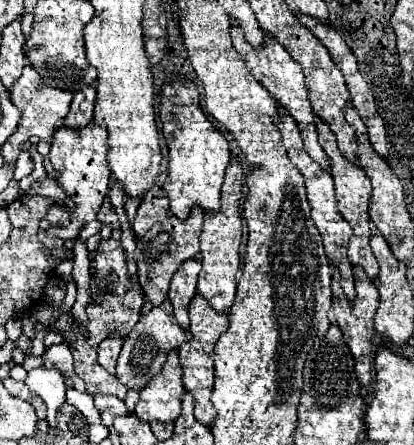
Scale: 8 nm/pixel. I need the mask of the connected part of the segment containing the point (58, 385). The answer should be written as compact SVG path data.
M35 368L29 372L25 384L43 398L43 402L47 404L47 422L51 428L55 428L57 424L55 414L59 406L65 402L65 390L67 390L63 376L59 376L59 372L55 370Z

